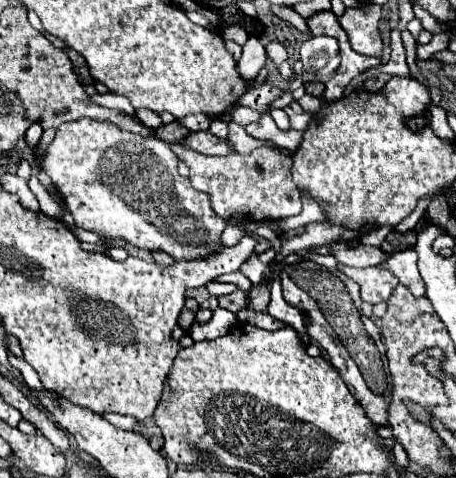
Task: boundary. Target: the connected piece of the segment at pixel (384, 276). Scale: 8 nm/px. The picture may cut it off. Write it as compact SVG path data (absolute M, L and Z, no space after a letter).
M338 266L346 276L350 276L352 280L356 280L362 288L362 300L370 302L370 304L378 304L378 302L386 302L388 296L392 294L392 290L396 288L398 280L388 272L388 270L380 270L376 266L372 268L350 268L350 266Z

